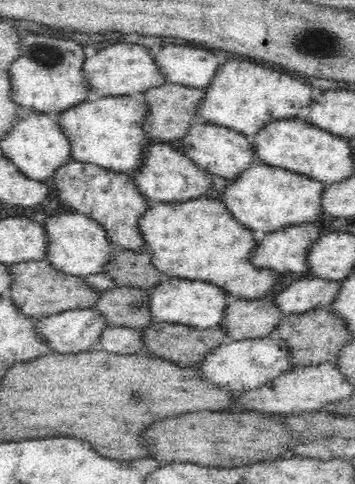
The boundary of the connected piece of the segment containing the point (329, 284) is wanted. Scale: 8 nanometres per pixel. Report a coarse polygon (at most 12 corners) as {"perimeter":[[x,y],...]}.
{"perimeter":[[305,274],[273,303],[284,316],[330,310],[339,281]]}

